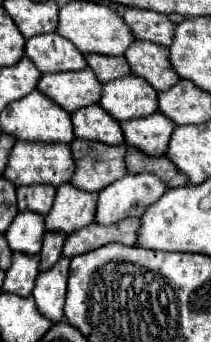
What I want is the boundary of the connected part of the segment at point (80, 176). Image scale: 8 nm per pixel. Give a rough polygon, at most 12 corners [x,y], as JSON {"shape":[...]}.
{"shape":[[74,139],[70,183],[98,193],[126,175],[124,143]]}

